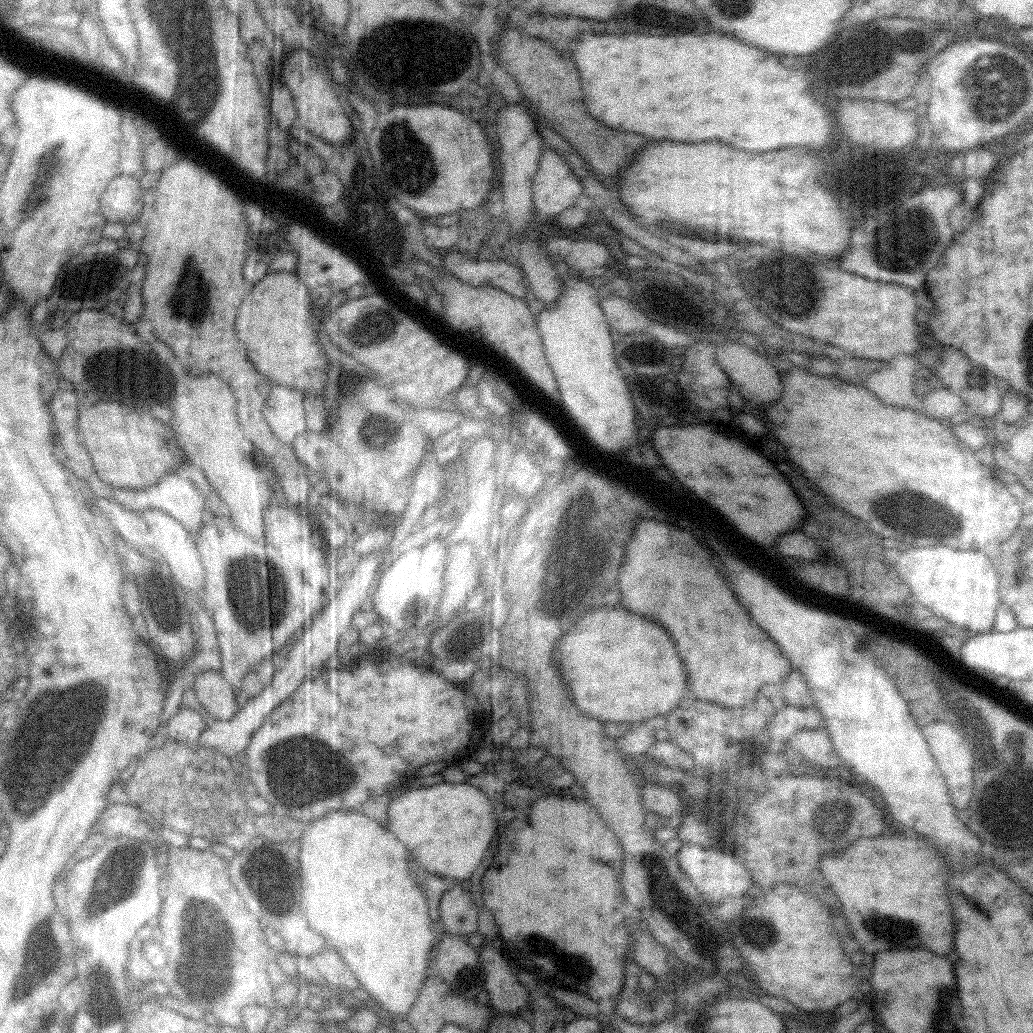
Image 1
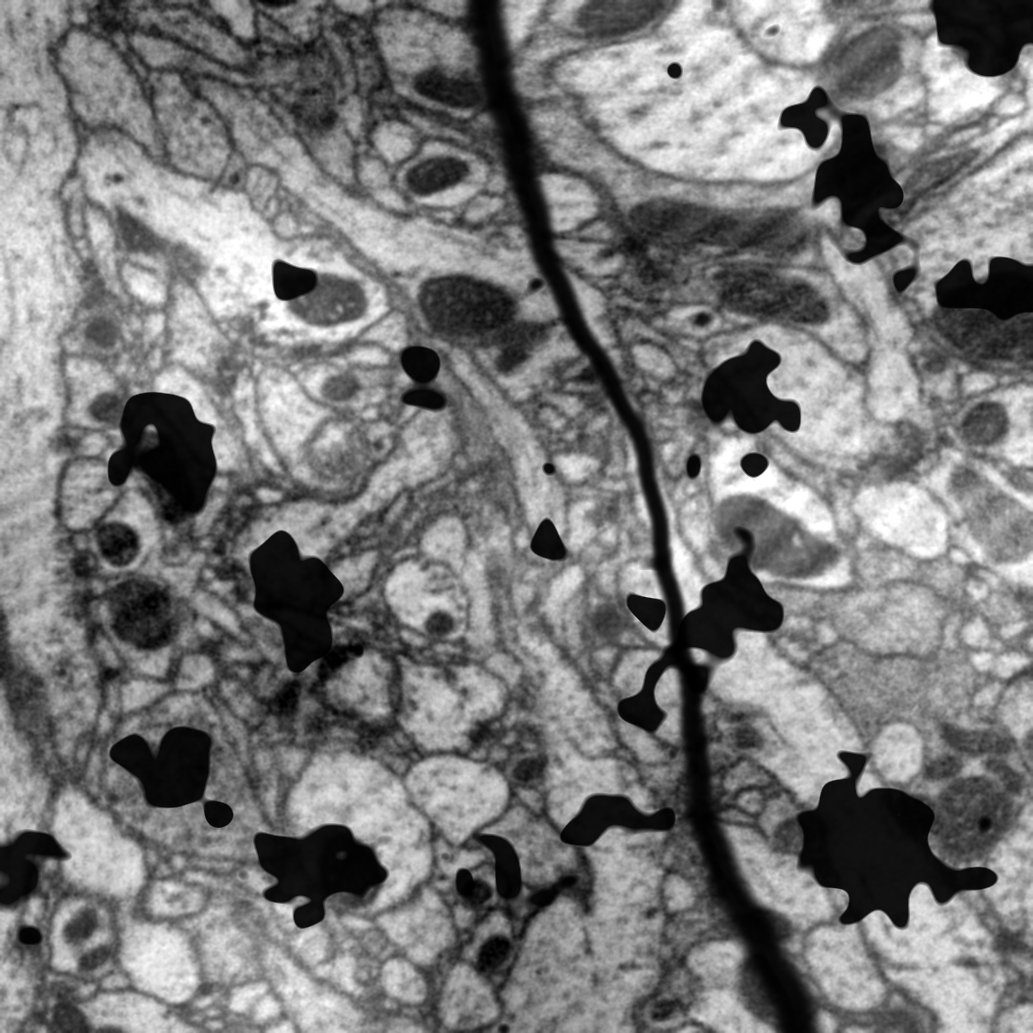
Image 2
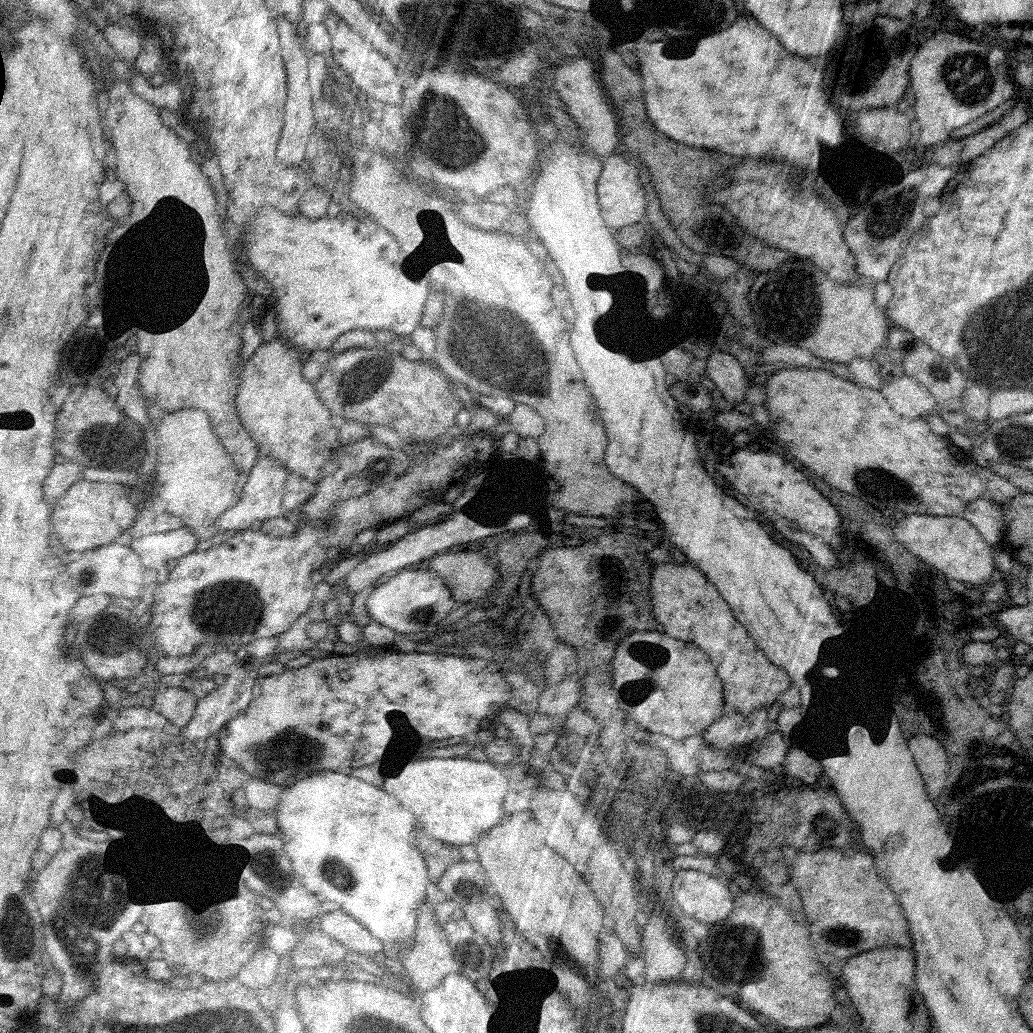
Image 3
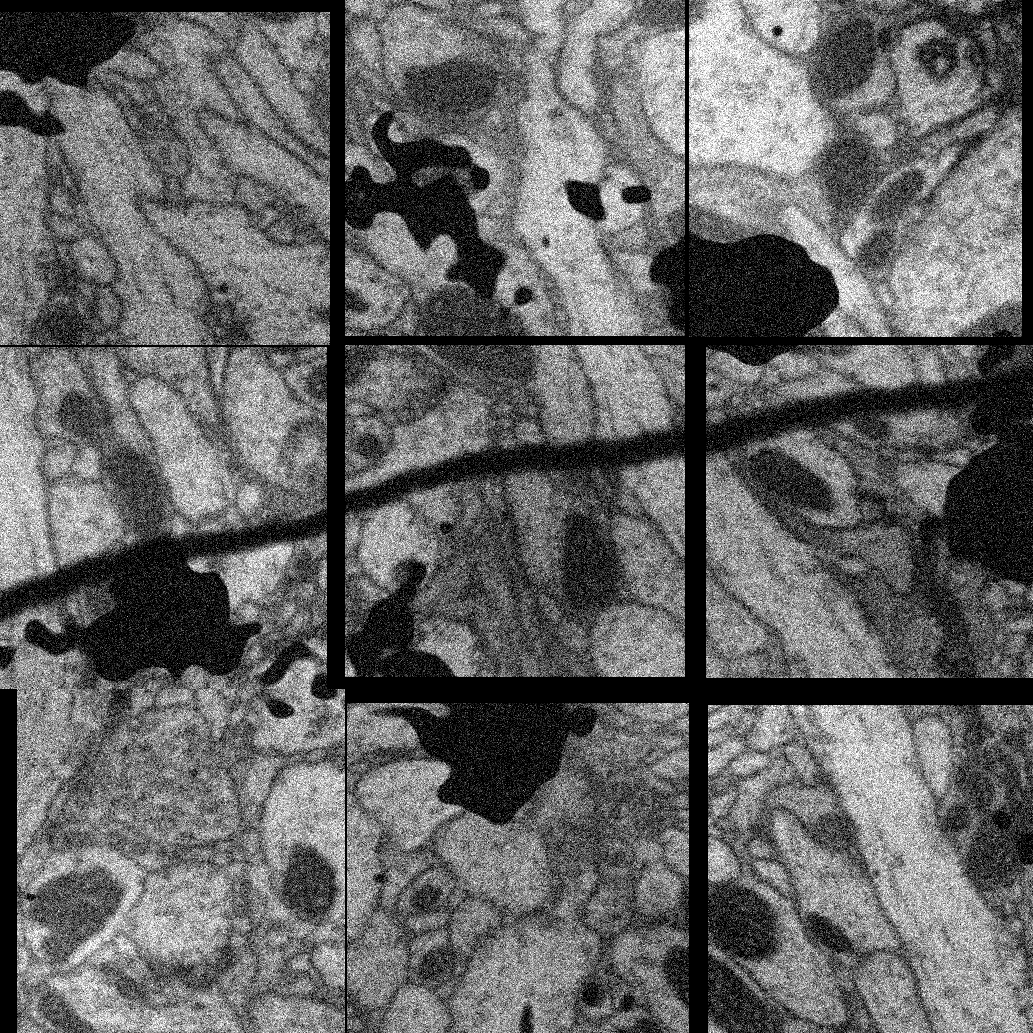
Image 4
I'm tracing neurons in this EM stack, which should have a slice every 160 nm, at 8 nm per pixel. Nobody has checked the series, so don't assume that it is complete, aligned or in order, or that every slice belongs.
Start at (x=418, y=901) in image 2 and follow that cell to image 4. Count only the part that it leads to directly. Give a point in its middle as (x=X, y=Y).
(x=378, y=966)

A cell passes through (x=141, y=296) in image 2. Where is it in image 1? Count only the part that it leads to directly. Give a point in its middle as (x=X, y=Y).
(x=121, y=200)

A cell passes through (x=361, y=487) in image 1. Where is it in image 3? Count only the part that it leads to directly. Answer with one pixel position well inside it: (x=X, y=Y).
(x=363, y=466)

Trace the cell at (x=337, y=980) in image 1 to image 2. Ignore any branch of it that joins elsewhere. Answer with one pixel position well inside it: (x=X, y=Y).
(x=398, y=980)

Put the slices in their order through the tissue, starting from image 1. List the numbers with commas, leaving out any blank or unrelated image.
1, 3, 4, 2

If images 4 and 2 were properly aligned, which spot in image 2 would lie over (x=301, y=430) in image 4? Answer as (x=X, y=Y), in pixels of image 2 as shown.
(x=327, y=423)

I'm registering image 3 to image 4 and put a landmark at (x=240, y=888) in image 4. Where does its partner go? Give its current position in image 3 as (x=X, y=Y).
(x=258, y=872)

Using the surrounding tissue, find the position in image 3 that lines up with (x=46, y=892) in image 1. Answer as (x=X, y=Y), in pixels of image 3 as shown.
(x=13, y=893)

